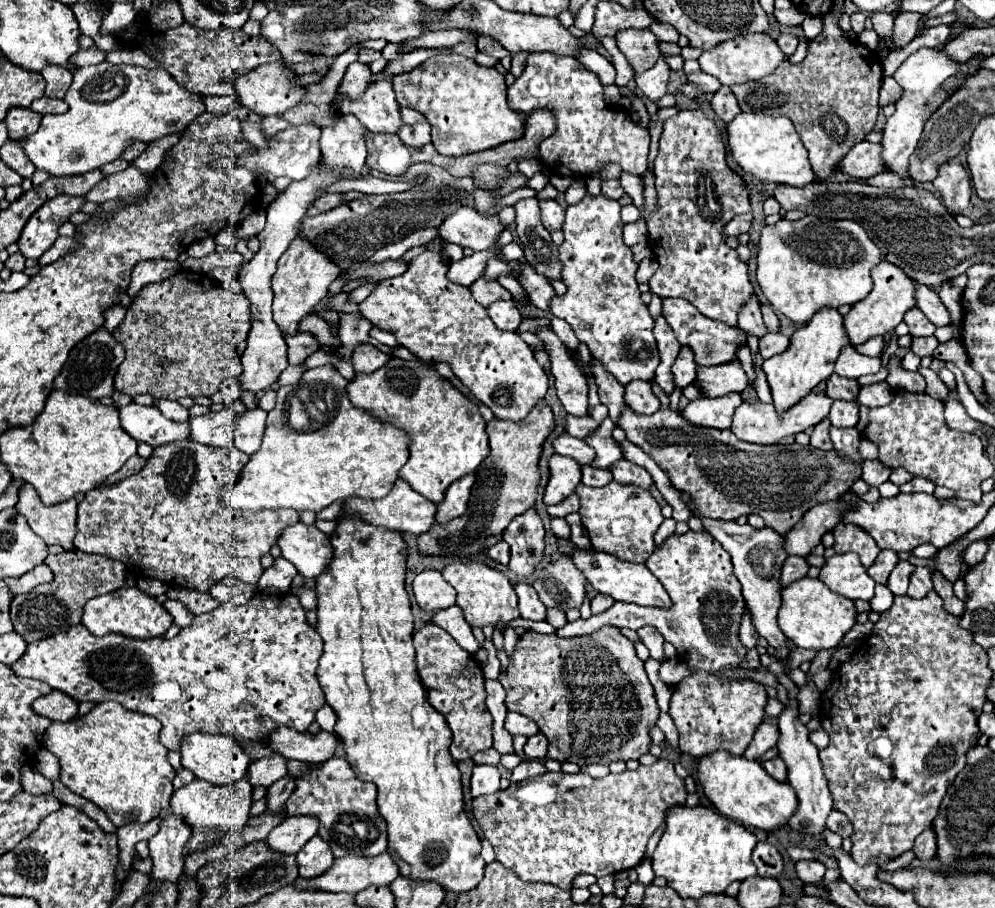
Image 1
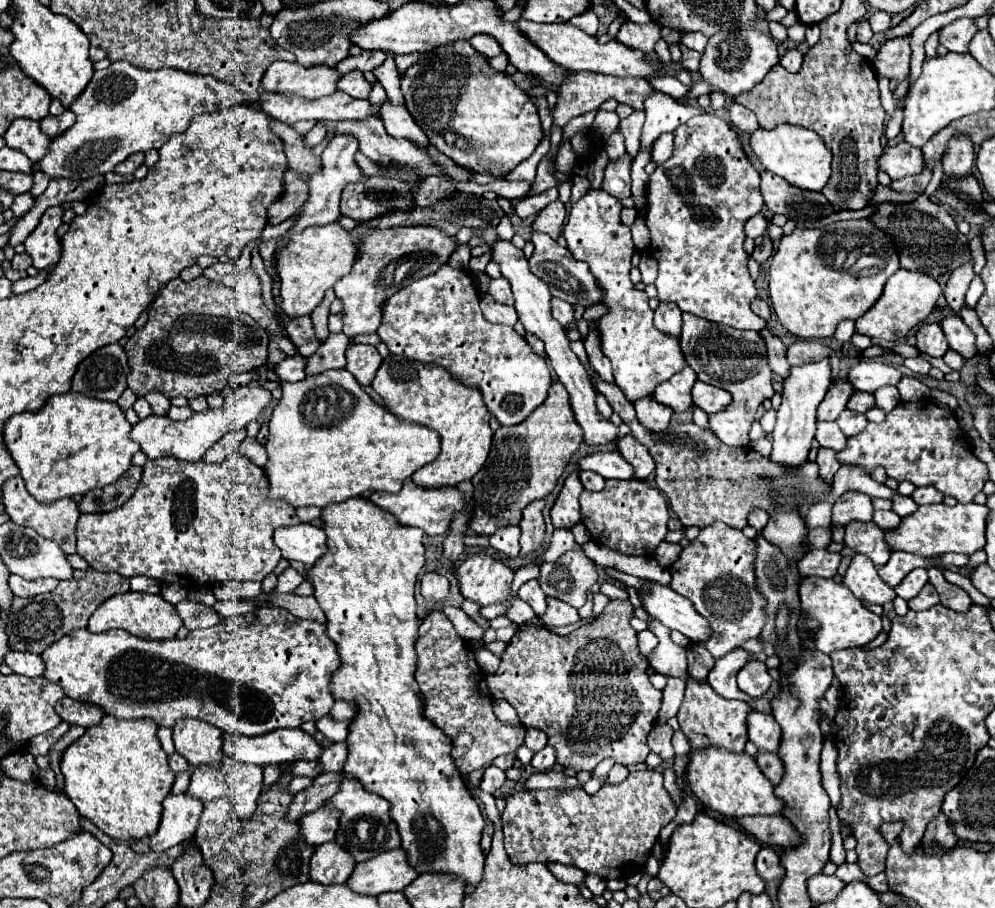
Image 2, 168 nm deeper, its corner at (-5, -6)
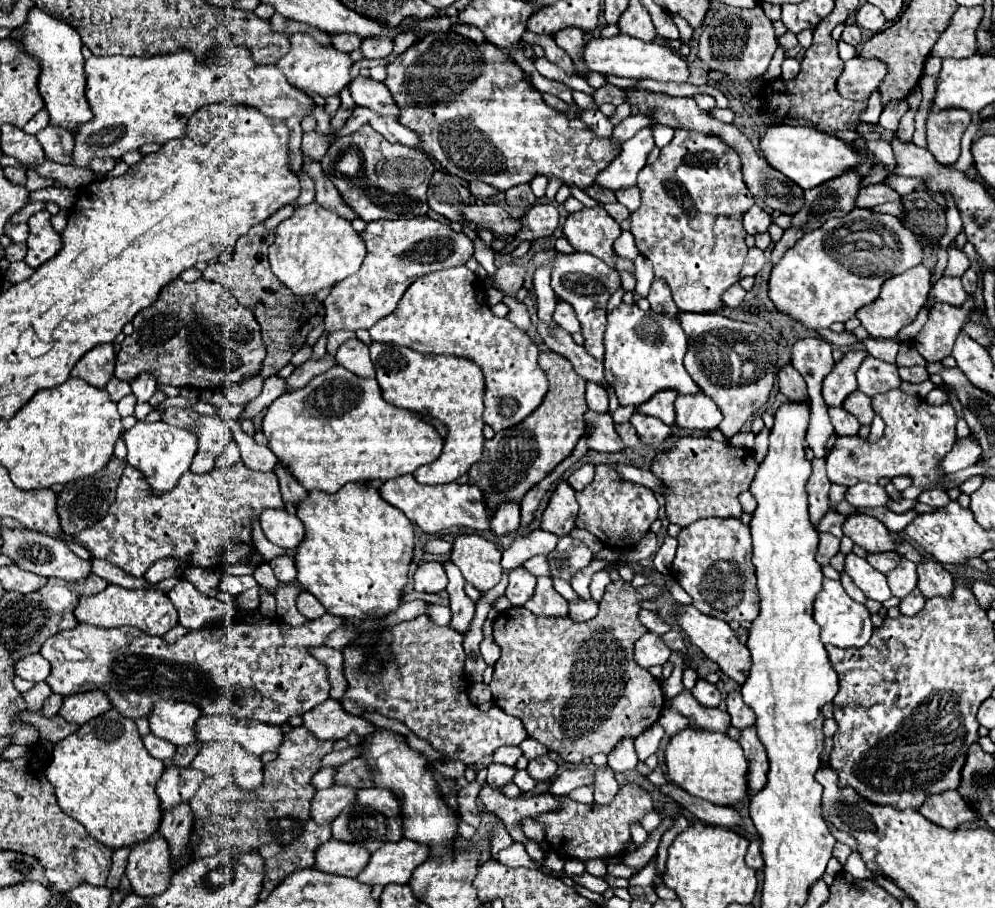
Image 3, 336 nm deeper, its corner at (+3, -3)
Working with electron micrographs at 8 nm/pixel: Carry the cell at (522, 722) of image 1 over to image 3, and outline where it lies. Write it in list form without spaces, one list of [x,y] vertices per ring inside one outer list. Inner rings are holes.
[[[524,739],[524,743],[520,743],[520,749],[524,751],[524,757],[528,759],[528,761],[532,761],[532,759],[536,759],[536,757],[542,757],[542,755],[546,755],[548,753],[548,749],[542,745],[542,743],[538,743],[536,739]]]

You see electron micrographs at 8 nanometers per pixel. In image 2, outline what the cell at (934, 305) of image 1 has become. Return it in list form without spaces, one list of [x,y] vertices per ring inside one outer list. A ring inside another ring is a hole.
[[[952,314],[942,316],[938,320],[938,324],[944,330],[944,336],[946,336],[950,348],[960,352],[964,358],[972,358],[976,354],[974,334],[970,332],[970,328],[964,324],[964,320],[960,316],[952,316]]]

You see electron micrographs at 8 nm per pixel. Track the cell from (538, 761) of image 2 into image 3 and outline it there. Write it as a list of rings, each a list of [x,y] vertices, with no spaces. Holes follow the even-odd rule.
[[[544,755],[544,757],[540,757],[540,759],[532,759],[526,771],[528,771],[528,775],[530,775],[532,779],[548,783],[548,781],[554,777],[556,769],[558,769],[558,765],[556,765],[548,755]]]

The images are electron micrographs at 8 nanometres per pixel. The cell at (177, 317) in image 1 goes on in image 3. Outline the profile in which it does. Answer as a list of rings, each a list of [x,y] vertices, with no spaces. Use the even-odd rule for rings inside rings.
[[[198,279],[184,283],[170,281],[154,305],[142,309],[134,321],[134,333],[122,341],[114,375],[132,381],[144,371],[152,371],[158,383],[190,389],[216,389],[234,385],[260,373],[266,345],[252,311],[242,307],[220,283]]]

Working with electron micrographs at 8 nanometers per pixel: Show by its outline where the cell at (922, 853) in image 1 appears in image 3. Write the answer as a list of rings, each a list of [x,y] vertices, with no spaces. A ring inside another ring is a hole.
[[[942,791],[936,795],[928,795],[920,813],[926,815],[932,823],[938,823],[946,829],[956,829],[962,823],[970,823],[976,819],[976,813],[968,807],[964,797],[958,791]]]

